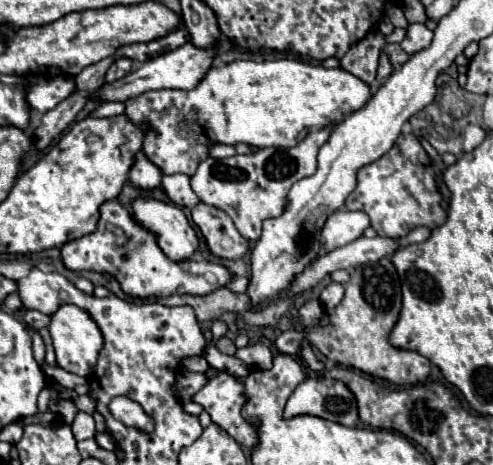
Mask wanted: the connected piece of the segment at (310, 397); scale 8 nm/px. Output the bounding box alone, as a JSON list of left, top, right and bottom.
[284,376,358,426]

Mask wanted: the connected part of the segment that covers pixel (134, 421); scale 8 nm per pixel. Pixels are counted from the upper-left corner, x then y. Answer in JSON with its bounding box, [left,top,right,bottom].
[108,396,154,432]

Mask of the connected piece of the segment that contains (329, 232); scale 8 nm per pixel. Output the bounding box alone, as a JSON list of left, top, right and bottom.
[322,208,370,252]

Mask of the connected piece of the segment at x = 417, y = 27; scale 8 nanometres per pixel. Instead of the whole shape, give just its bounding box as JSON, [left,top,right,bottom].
[400,24,432,56]

